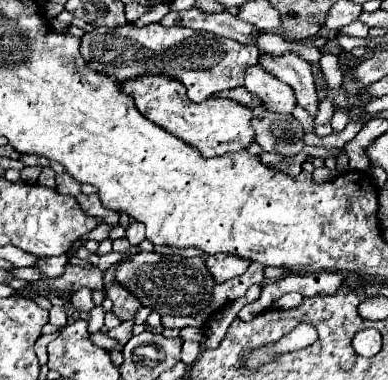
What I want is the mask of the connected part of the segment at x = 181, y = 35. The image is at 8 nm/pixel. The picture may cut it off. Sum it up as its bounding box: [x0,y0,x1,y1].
[81,23,259,103]

